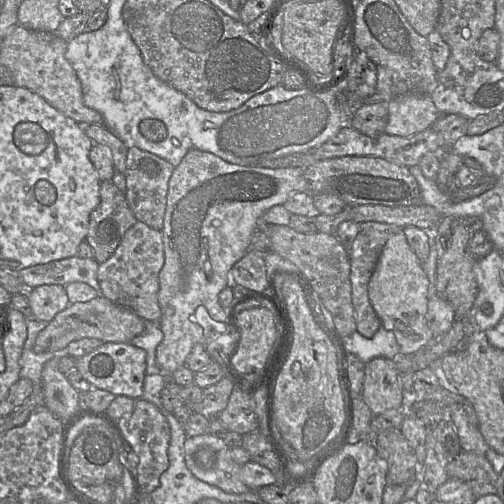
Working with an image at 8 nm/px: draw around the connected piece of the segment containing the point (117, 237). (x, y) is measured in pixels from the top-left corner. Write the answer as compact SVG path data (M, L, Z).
M113 181L100 183L100 202L91 212L89 229L85 241L93 248L94 258L101 264L111 257L119 246L126 231L137 222L132 213L126 193L119 190Z

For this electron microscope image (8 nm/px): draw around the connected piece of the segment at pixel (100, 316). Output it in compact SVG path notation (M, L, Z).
M99 295L88 302L71 303L59 312L36 337L33 350L35 353L45 353L62 350L69 343L83 338L96 338L101 342L130 343L141 335L146 328L146 321L128 308L114 304L109 299Z

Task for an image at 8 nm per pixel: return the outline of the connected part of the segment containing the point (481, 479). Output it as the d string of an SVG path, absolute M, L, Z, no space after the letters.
M462 451L446 469L449 478L467 483L476 498L497 493L498 474L484 455Z

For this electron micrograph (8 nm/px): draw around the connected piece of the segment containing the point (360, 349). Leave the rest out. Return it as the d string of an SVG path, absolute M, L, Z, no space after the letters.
M382 326L372 338L366 338L355 331L343 337L343 341L347 353L356 355L363 363L376 357L397 360L400 356L399 345L394 333Z

